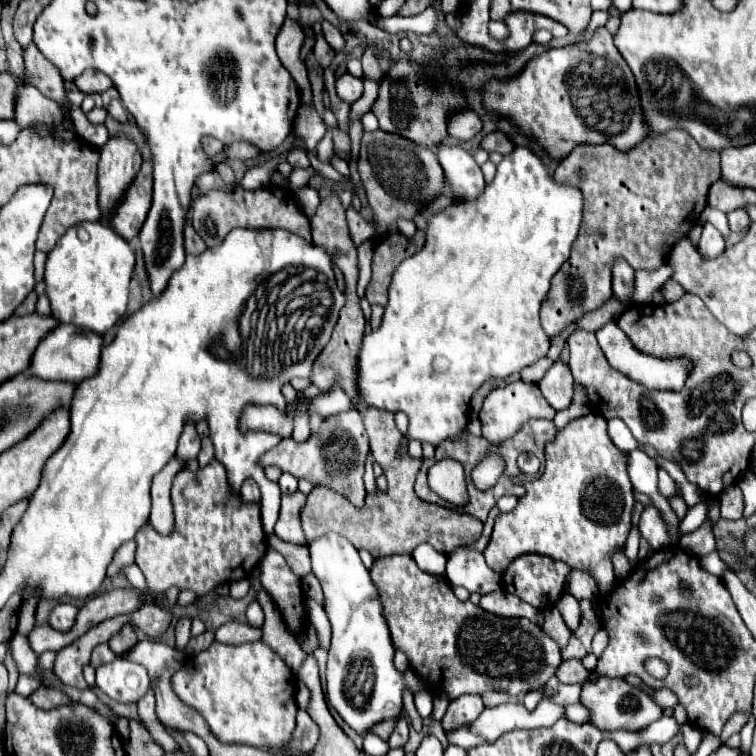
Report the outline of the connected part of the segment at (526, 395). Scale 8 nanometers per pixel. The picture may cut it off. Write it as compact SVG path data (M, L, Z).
M524 380L506 384L504 388L494 388L486 398L480 408L480 422L482 422L482 436L490 444L504 444L506 440L514 438L516 432L532 418L546 418L552 420L556 416L556 410L548 404L548 400L542 396L540 388L536 384L528 384Z

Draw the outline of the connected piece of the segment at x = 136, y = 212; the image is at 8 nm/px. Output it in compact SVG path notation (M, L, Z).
M144 160L136 182L128 188L128 196L120 202L116 218L112 218L112 228L128 242L138 236L146 214L152 204L152 162Z

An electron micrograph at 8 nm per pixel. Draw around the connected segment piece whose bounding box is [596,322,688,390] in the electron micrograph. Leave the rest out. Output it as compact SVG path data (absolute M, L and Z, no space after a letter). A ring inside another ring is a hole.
M608 322L606 326L602 326L598 332L596 332L596 338L598 338L598 344L604 352L604 356L608 358L608 362L620 370L622 374L630 376L632 380L638 380L650 388L664 388L664 390L680 390L680 386L684 386L684 380L686 380L686 374L688 374L688 360L680 358L670 358L670 360L662 360L662 358L656 358L656 356L646 356L646 354L640 354L636 352L636 348L632 346L632 342L628 340L628 336L618 328L616 322Z

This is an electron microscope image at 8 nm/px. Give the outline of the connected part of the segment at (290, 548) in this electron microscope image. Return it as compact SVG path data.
M270 534L270 536L268 536L268 544L270 544L276 552L280 552L280 554L286 558L288 566L294 570L296 576L302 578L304 574L310 572L310 568L308 568L308 558L310 558L308 544L292 544L292 542L284 542L284 540L278 538L276 534Z

